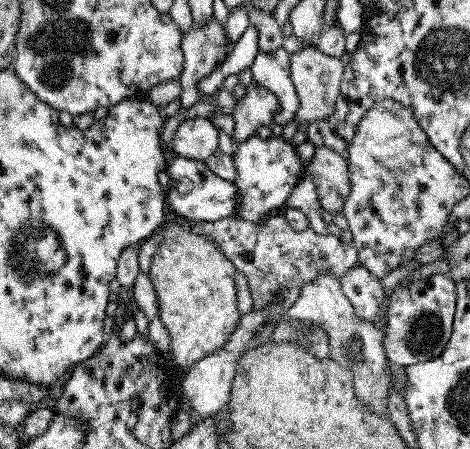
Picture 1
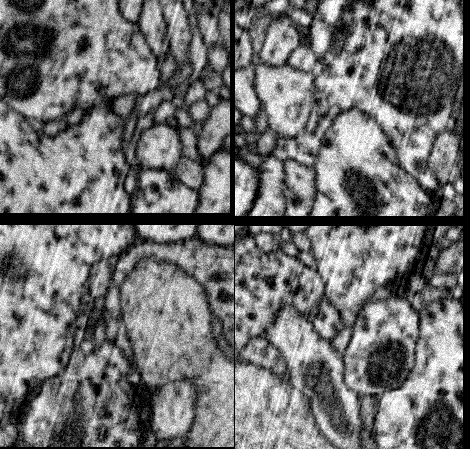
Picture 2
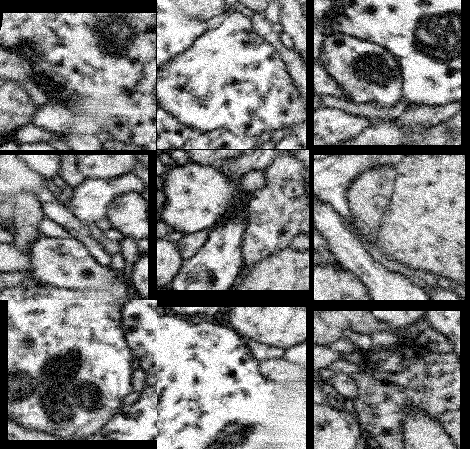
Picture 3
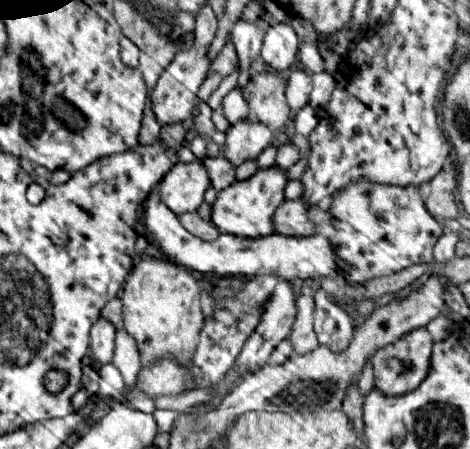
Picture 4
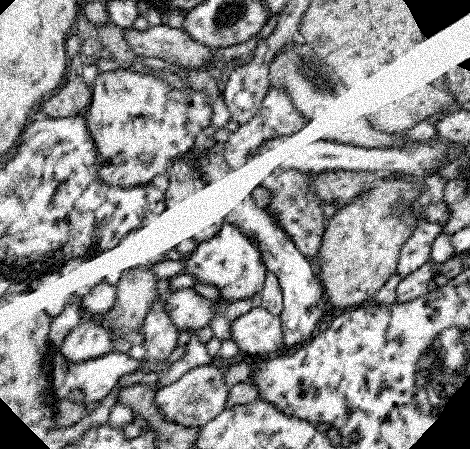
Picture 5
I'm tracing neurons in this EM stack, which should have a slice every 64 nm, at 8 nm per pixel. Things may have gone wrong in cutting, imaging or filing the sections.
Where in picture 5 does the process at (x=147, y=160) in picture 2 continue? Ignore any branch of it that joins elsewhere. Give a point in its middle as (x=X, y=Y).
(x=260, y=333)

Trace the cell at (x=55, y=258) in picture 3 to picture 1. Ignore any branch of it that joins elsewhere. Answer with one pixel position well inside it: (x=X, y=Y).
(x=202, y=47)

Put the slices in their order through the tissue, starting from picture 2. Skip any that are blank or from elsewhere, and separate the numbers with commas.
2, 1, 3, 5, 4

